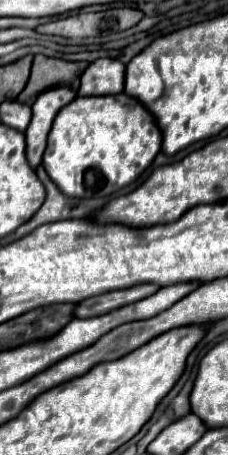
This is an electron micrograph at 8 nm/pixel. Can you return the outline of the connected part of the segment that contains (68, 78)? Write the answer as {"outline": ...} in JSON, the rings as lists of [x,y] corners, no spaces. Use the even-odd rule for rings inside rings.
{"outline":[[[37,54],[33,60],[31,78],[23,88],[23,92],[17,96],[17,100],[31,106],[43,90],[49,90],[55,86],[67,86],[71,90],[77,90],[79,78],[85,68],[87,68],[87,62],[67,62],[61,58],[47,58],[43,54]]]}

